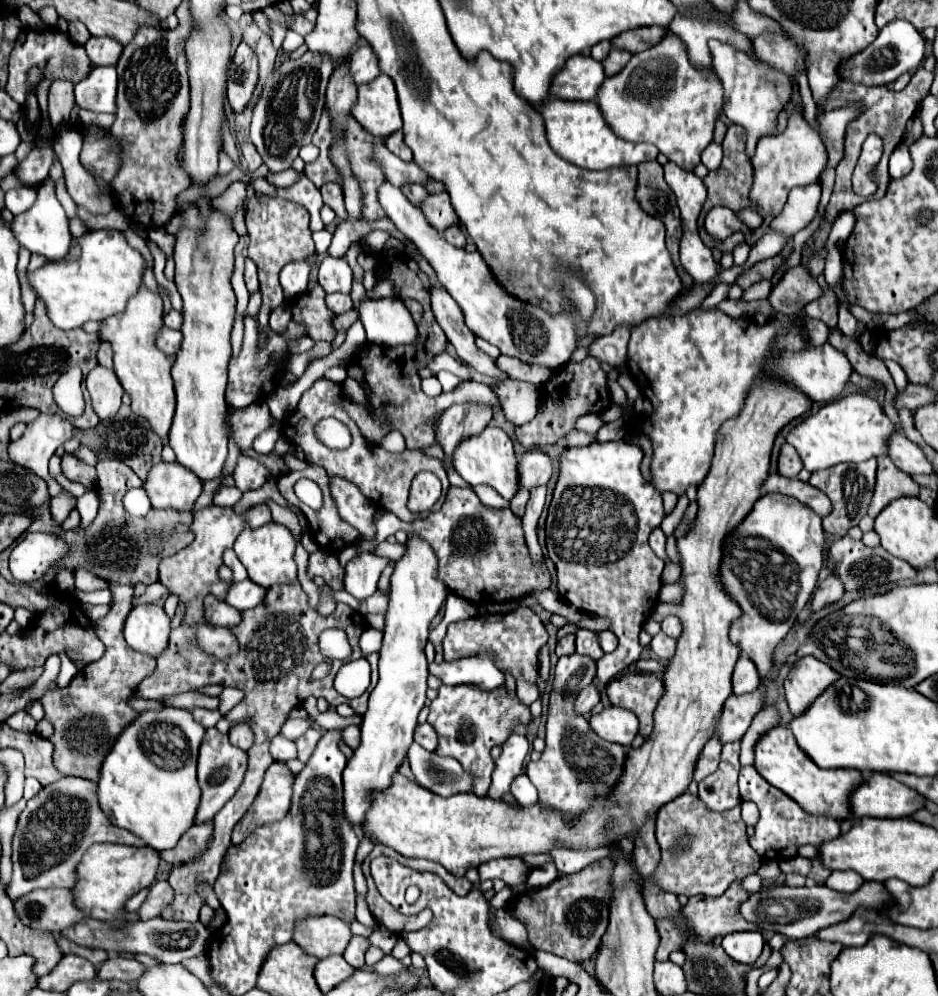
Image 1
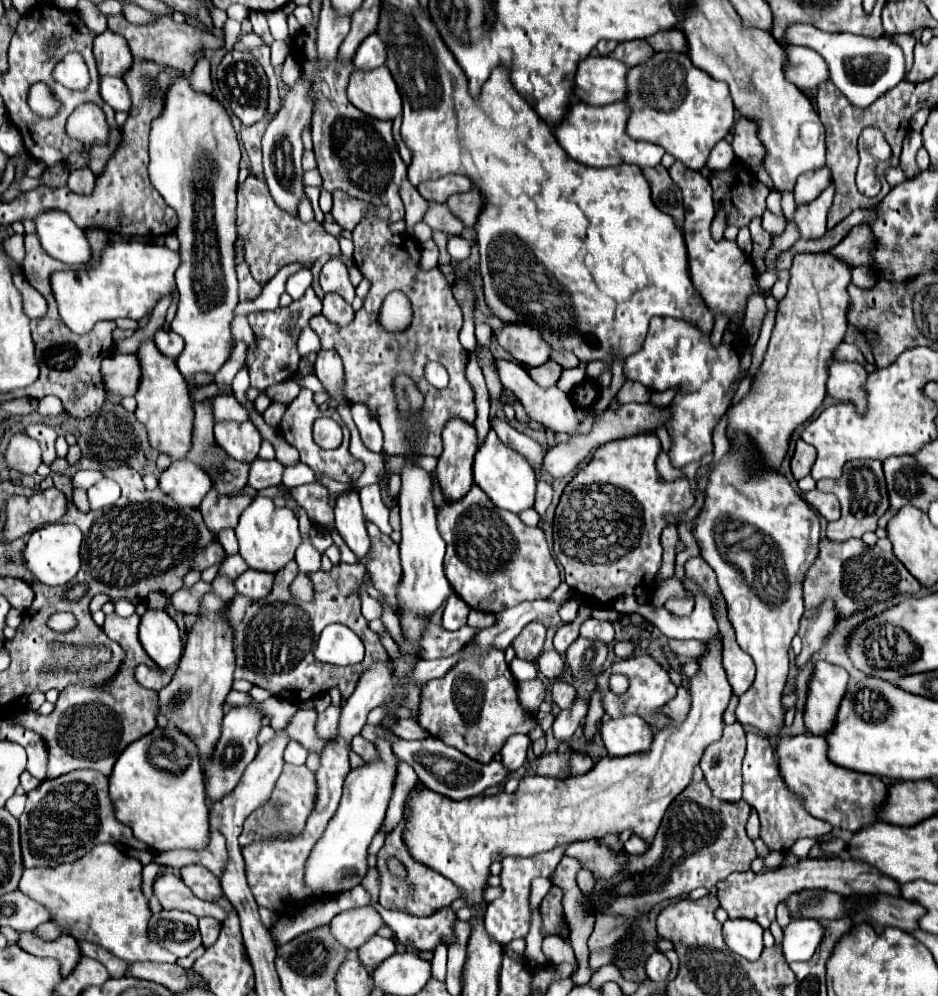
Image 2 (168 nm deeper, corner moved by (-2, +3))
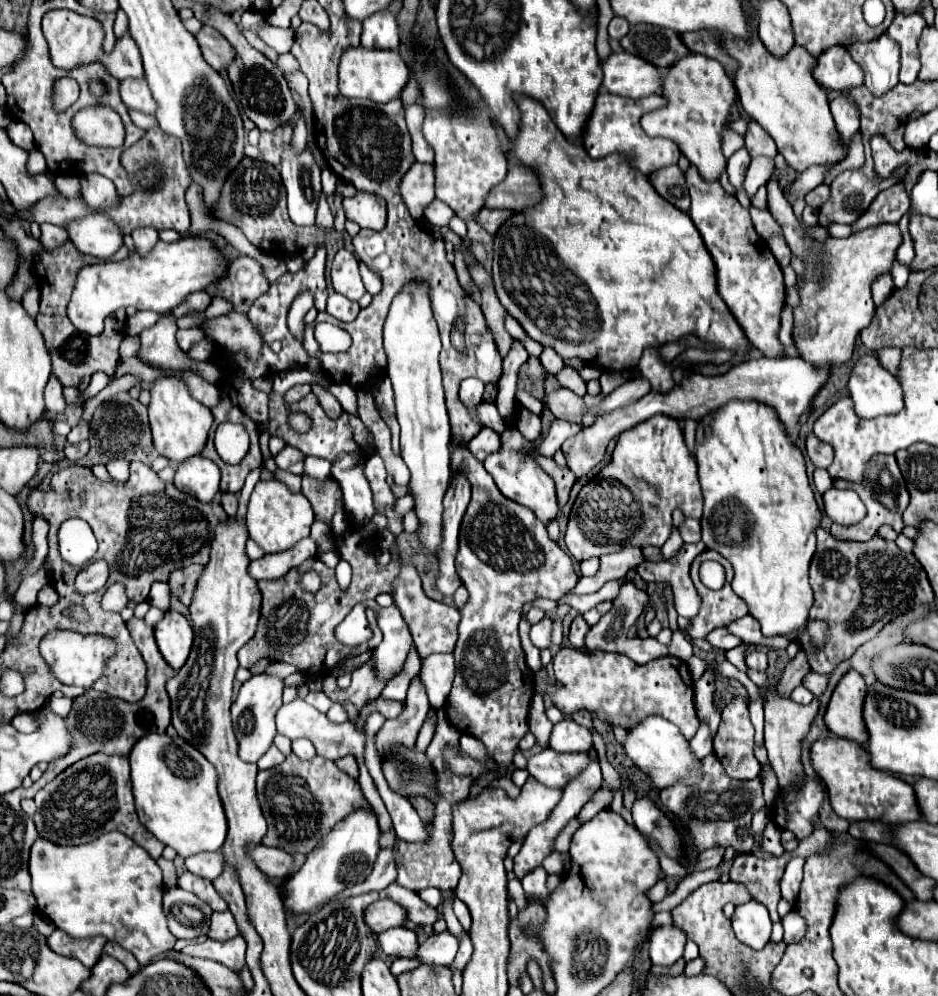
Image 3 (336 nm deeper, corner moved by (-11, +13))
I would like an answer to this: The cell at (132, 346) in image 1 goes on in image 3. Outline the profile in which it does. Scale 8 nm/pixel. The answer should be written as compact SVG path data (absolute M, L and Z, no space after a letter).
M163 376L151 386L149 402L149 422L153 432L153 444L161 456L167 456L173 462L181 462L187 456L195 456L203 450L207 442L209 428L213 424L213 414L207 406L197 402L183 380L175 376Z

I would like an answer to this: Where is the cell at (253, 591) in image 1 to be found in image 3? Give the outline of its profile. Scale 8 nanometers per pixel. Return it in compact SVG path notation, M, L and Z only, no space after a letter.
M305 538L295 548L279 554L265 554L259 560L253 560L249 564L249 574L255 580L277 580L279 576L285 576L291 568L299 566L307 558L313 558L317 554L317 544L313 538Z

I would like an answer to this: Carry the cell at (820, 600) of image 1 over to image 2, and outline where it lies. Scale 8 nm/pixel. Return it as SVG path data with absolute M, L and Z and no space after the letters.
M824 602L818 610L806 610L800 622L798 636L802 638L802 652L796 656L796 668L802 668L828 640L836 624L834 604Z

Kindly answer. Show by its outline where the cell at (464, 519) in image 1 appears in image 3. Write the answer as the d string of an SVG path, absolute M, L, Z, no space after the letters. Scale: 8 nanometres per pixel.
M455 444L453 460L455 466L469 478L473 494L459 530L459 552L455 560L457 574L463 586L469 590L469 602L461 610L459 640L453 650L457 672L453 688L447 696L445 712L447 720L455 728L459 728L461 734L479 738L485 744L487 754L497 764L509 766L519 740L525 736L525 732L529 732L527 714L531 696L535 694L533 672L525 662L525 652L521 648L521 640L517 634L517 626L523 612L521 608L525 602L531 602L539 596L551 600L563 598L577 584L579 576L573 570L571 558L549 538L547 526L539 524L539 520L535 520L535 514L531 514L525 506L507 500L495 486L491 474L485 472L483 464L469 450Z

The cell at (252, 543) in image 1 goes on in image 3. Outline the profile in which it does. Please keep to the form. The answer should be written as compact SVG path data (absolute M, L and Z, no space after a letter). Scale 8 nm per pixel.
M279 480L269 482L257 482L251 498L249 498L249 510L247 510L247 530L249 536L265 550L265 554L285 552L293 548L299 540L307 538L313 524L313 508L311 502L303 494L291 494L287 486Z

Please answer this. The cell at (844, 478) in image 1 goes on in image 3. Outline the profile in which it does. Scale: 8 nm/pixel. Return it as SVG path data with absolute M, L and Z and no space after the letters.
M885 454L883 456L873 456L867 462L865 484L855 484L855 482L849 482L849 480L837 478L837 480L833 480L833 486L835 488L851 488L851 490L855 490L859 494L859 498L863 500L865 508L867 508L867 516L859 524L853 524L853 526L833 524L831 526L831 536L835 536L837 540L869 540L869 538L873 538L877 534L877 530L883 524L889 524L897 532L901 532L901 528L903 528L901 514L909 504L909 492L905 488L905 480L903 480L903 476L899 472L895 456L885 456Z

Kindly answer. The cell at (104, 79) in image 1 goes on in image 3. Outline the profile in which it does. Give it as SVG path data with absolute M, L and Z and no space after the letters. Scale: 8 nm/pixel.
M145 78L121 80L119 92L121 92L121 98L123 98L127 108L135 108L135 110L145 112L145 114L155 114L157 104L151 96L151 90L149 90Z

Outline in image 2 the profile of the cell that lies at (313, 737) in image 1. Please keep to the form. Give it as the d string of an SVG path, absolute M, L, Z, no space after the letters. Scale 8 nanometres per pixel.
M330 704L330 706L326 708L326 712L318 714L318 726L316 726L316 730L318 730L318 734L320 734L322 738L334 738L334 736L338 734L340 712L342 712L340 706Z

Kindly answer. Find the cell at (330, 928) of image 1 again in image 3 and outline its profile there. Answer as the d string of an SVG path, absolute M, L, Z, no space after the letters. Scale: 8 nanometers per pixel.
M387 898L373 902L365 912L365 922L375 934L381 934L395 926L403 926L405 918L407 918L405 910L397 902L387 900Z

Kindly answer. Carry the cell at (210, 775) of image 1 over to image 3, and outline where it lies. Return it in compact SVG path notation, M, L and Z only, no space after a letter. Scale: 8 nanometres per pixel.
M255 674L251 676L239 690L237 700L231 706L233 714L233 730L239 744L239 758L245 762L257 762L267 748L273 744L273 738L277 734L275 730L275 712L281 708L281 692L283 692L283 680Z

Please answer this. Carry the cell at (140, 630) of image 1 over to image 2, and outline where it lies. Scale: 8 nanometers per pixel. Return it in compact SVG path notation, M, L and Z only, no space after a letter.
M146 610L140 622L140 642L162 670L178 666L184 652L180 630L164 610Z

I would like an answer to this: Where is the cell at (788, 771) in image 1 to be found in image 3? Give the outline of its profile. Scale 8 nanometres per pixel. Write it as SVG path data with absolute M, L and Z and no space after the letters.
M835 734L815 740L811 744L811 764L827 786L831 808L837 816L849 822L881 820L883 824L901 824L921 818L919 808L915 804L913 788L889 772L879 772L871 768L867 750L855 740L839 738Z

